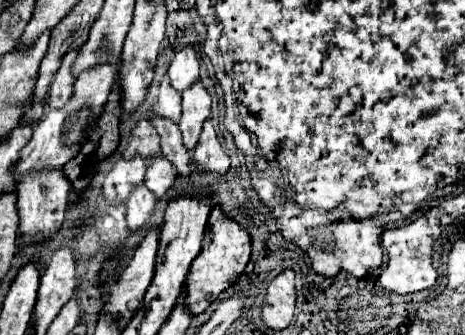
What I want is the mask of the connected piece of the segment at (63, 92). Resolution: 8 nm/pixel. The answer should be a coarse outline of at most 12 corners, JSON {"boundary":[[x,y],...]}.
{"boundary":[[72,48],[50,86],[50,106],[60,108],[72,96],[74,62],[80,48]]}

